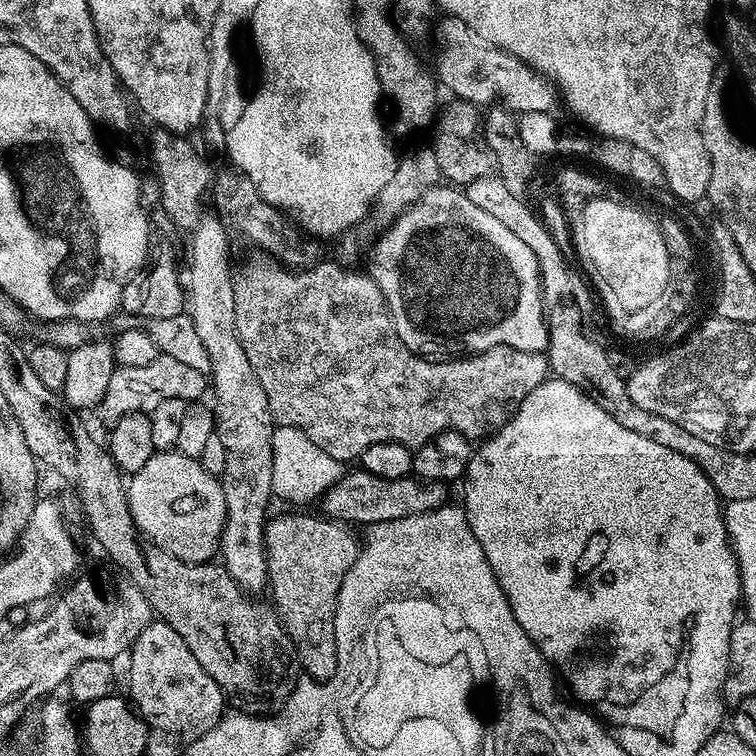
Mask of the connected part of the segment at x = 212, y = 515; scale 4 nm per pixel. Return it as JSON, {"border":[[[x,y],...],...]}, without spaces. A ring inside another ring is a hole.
{"border":[[[175,450],[156,451],[142,466],[142,470],[131,473],[126,484],[130,514],[136,523],[136,531],[149,545],[166,550],[183,564],[207,564],[217,555],[220,546],[220,535],[228,517],[224,485],[217,477],[212,476],[200,465],[195,456],[187,456]]]}

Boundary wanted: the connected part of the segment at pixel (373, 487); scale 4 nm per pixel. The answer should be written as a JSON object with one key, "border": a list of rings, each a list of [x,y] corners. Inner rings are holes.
{"border":[[[361,468],[341,476],[339,482],[324,492],[320,499],[321,513],[334,522],[384,526],[398,518],[421,516],[447,505],[449,487],[415,478],[380,479]],[[352,472],[352,473],[351,473]],[[380,524],[380,525],[376,525]]]}

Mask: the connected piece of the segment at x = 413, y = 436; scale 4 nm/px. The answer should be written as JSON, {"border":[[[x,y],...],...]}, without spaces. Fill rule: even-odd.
{"border":[[[276,262],[268,263],[272,264],[260,264],[257,268],[242,273],[241,276],[236,274],[232,277],[238,342],[242,342],[242,350],[246,350],[246,359],[250,362],[250,366],[254,366],[254,374],[258,374],[258,382],[262,382],[262,390],[266,390],[266,402],[270,402],[273,421],[285,428],[300,428],[308,435],[308,440],[314,442],[314,446],[326,450],[330,458],[341,462],[355,461],[364,453],[366,446],[374,446],[376,442],[398,442],[402,446],[415,450],[430,442],[430,438],[443,432],[457,432],[473,442],[483,441],[510,422],[510,418],[518,410],[518,406],[522,406],[530,390],[542,386],[542,382],[549,379],[548,358],[544,352],[514,350],[510,346],[498,346],[485,352],[465,354],[459,358],[444,358],[439,362],[432,358],[418,356],[398,338],[392,315],[388,312],[388,303],[384,301],[382,290],[378,290],[371,275],[364,273],[363,276],[360,272],[350,272],[346,269],[349,267],[338,262],[335,262],[336,264],[317,262],[311,266],[301,267],[299,270],[281,266]]]}

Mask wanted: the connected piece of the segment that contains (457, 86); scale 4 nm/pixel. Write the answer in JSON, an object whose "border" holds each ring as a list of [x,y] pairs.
{"border":[[[445,15],[443,19],[440,29],[436,32],[436,70],[434,68],[434,72],[439,83],[443,87],[445,84],[453,92],[451,95],[455,99],[464,100],[467,104],[477,106],[492,106],[499,102],[509,112],[524,116],[535,112],[551,113],[553,111],[552,107],[558,104],[558,92],[547,76],[540,75],[514,54],[504,52],[498,46],[486,42],[486,38],[474,34],[474,30],[470,30],[470,26],[466,26],[466,22],[450,15]]]}

